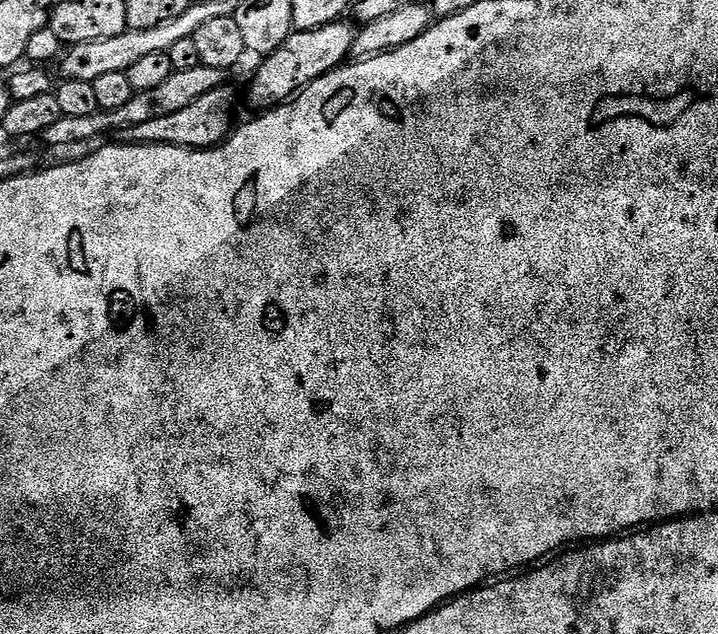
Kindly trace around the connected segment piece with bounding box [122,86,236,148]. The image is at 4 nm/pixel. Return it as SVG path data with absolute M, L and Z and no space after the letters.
M221 86L210 90L210 94L202 94L198 102L190 102L183 110L174 114L166 114L166 118L153 118L150 122L142 122L142 126L123 129L122 136L129 144L169 144L183 148L215 148L224 143L233 131L232 119L236 116L236 92L229 86Z

